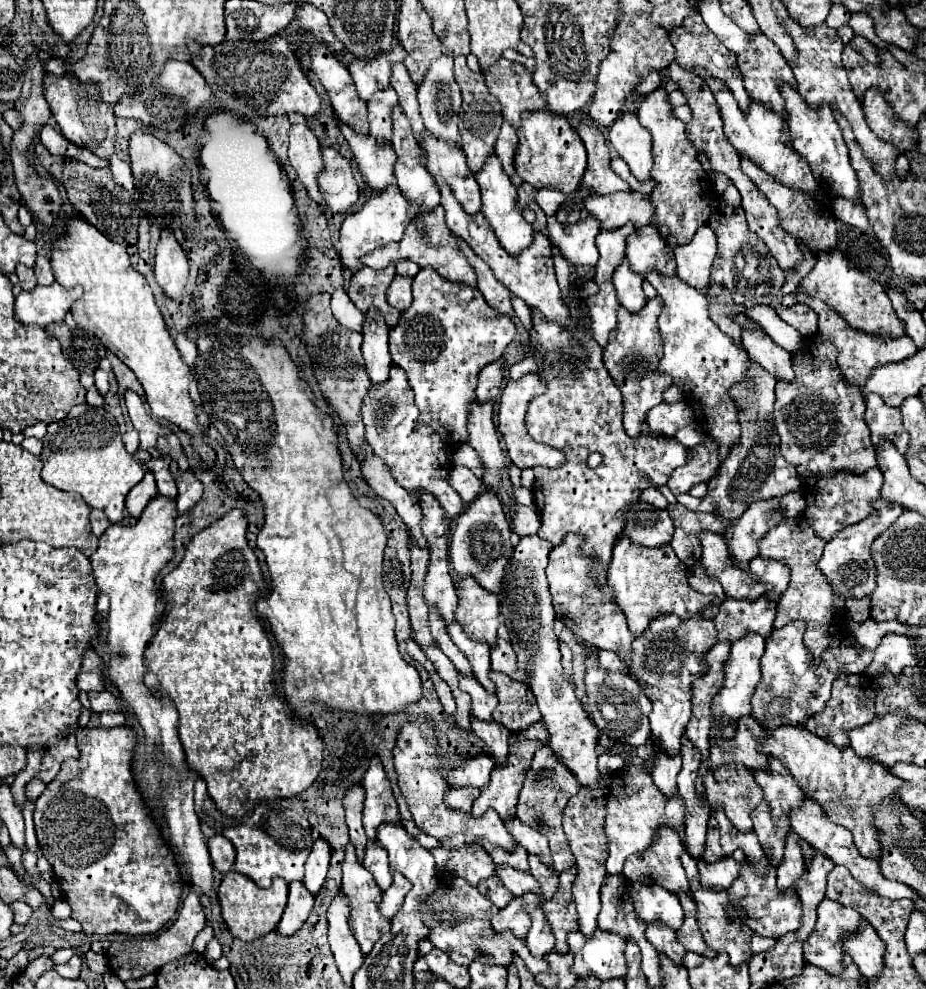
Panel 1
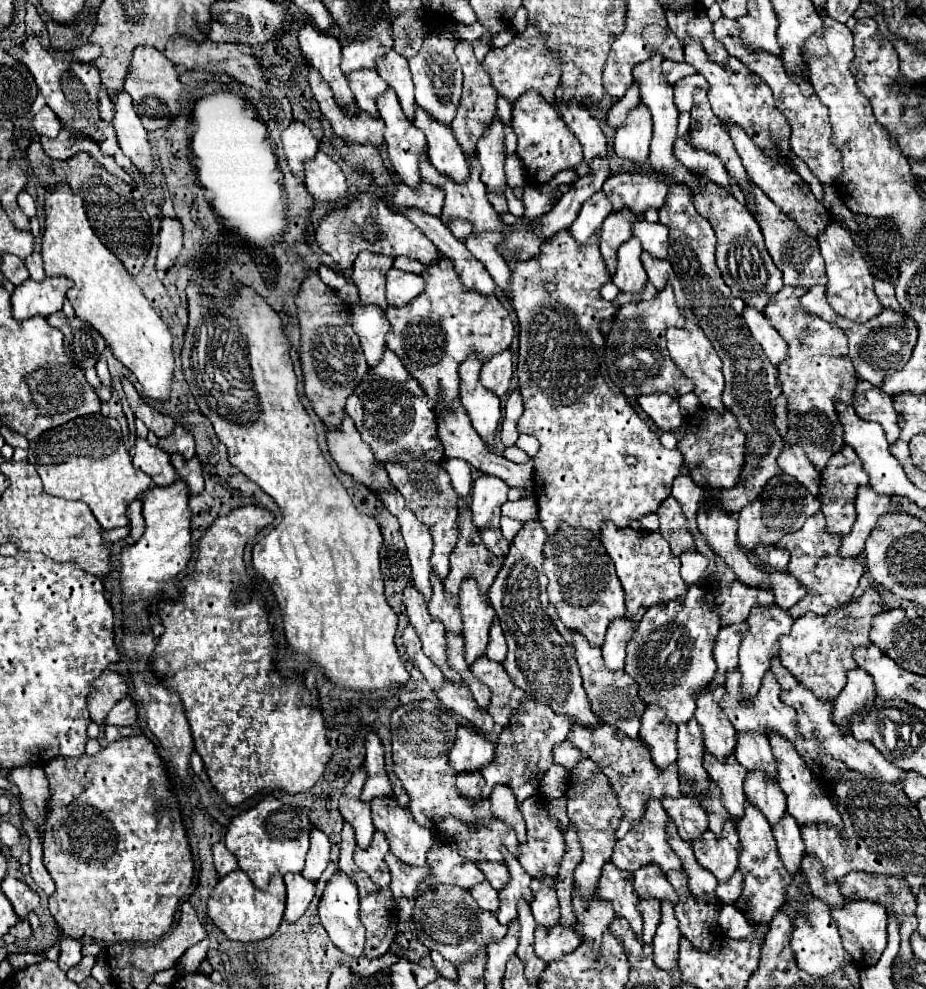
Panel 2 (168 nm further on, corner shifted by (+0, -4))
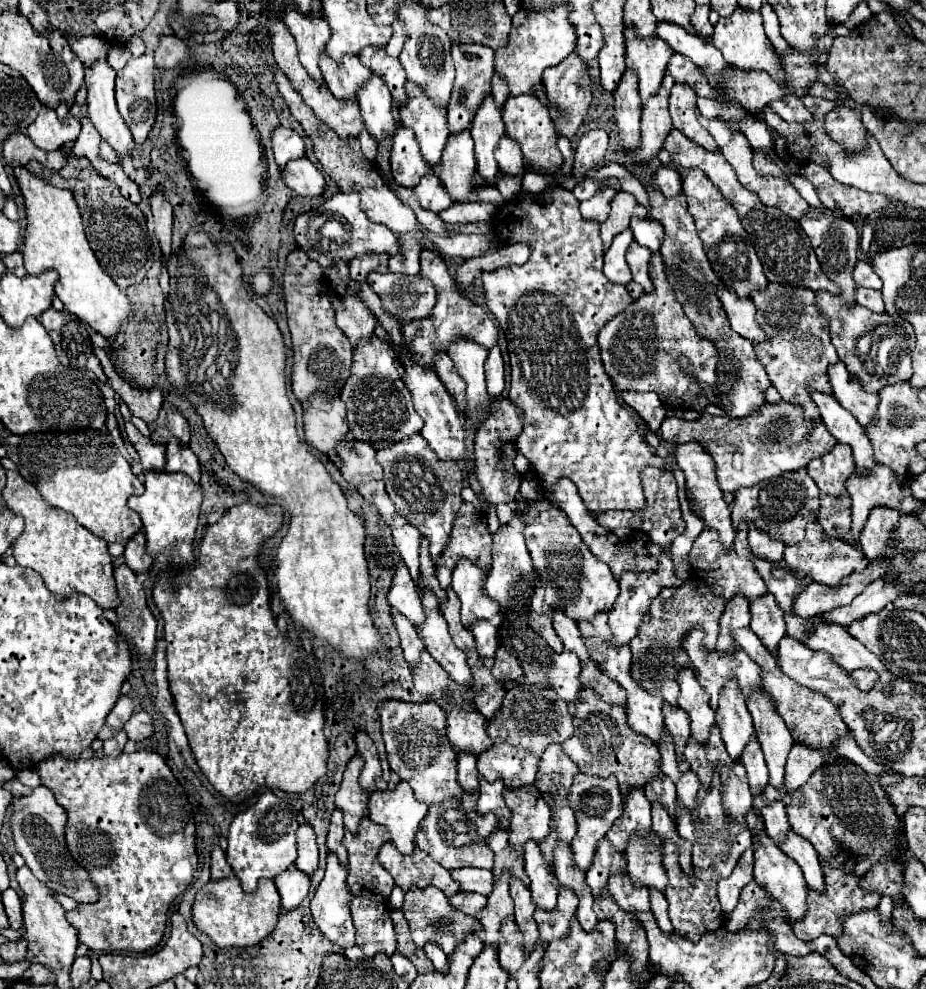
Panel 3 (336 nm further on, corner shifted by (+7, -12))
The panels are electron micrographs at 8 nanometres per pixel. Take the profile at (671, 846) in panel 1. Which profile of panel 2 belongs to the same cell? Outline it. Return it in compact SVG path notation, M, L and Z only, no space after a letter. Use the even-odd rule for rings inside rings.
M649 799L647 801L647 809L645 809L645 815L643 819L639 821L639 825L635 829L631 829L623 839L617 839L615 843L615 851L613 851L613 857L611 861L619 867L619 869L625 869L625 871L635 871L647 863L657 863L661 867L663 873L667 871L677 871L681 867L681 861L679 857L673 853L673 849L667 845L667 833L665 833L665 823L667 823L669 815L665 813L661 801L657 799Z

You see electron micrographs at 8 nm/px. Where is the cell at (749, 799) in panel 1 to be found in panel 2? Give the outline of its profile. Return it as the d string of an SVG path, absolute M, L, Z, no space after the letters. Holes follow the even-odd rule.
M705 751L703 755L703 767L707 769L709 777L719 785L723 805L731 813L731 817L743 817L743 805L745 805L745 793L743 793L743 779L747 775L747 769L735 761L735 755L727 757L727 761L719 761L717 757L711 757L711 753Z

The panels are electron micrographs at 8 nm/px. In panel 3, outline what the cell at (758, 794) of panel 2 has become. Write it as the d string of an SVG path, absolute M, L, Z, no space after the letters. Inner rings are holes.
M742 753L742 765L748 773L748 783L752 789L752 795L758 795L768 785L768 767L762 753Z

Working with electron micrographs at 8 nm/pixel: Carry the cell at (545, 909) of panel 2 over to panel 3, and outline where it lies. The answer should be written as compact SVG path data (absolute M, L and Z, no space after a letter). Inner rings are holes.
M536 841L526 843L526 875L530 877L530 891L532 891L532 901L540 909L552 911L556 907L556 897L558 897L558 881L554 873L550 873Z

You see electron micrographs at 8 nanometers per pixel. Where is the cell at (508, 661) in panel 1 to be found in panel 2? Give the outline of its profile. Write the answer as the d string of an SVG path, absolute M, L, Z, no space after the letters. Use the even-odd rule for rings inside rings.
M493 623L489 629L489 643L487 643L485 655L497 663L503 663L503 657L507 655L507 643L505 643L505 637L503 637L499 623Z

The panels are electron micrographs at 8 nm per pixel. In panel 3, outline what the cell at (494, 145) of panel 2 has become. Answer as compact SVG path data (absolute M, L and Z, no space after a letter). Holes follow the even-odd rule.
M490 95L480 105L470 131L476 143L478 175L484 181L492 183L498 177L498 163L494 159L494 149L498 141L504 137L504 123L502 123L502 111Z

